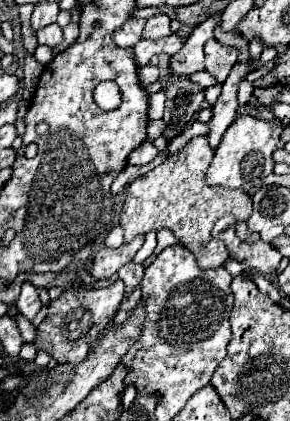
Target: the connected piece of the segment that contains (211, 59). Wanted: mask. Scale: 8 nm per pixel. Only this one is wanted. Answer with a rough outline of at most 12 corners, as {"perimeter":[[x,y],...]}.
{"perimeter":[[206,41],[206,71],[220,83],[238,61],[238,49]]}

